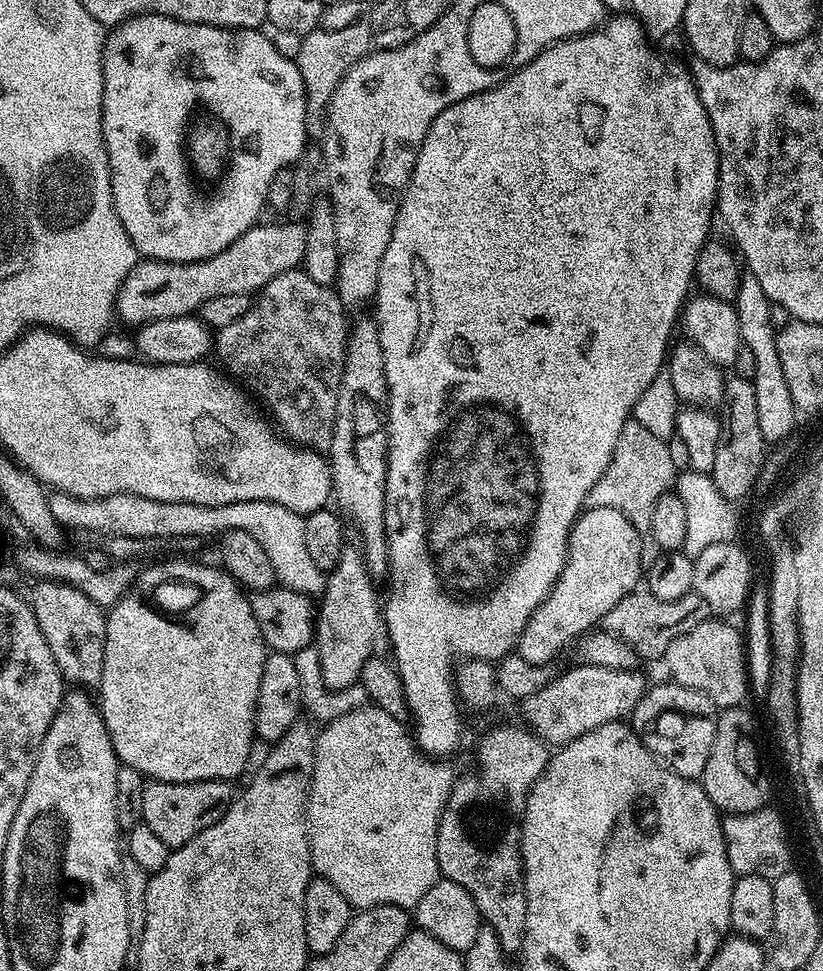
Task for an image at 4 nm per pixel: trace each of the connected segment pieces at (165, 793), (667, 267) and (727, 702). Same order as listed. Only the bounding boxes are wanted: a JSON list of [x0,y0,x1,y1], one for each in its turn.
[[142,780,234,849],[374,14,720,758],[662,619,750,710]]

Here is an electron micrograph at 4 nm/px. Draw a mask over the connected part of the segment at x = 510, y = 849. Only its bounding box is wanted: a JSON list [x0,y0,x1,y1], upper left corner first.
[436,724,550,954]

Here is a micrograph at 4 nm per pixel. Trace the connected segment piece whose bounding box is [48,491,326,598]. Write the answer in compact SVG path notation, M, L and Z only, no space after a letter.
M53 491L48 496L50 513L65 529L81 528L84 532L98 532L101 537L126 535L129 538L171 538L175 535L219 537L230 530L246 530L266 550L270 566L274 566L277 581L283 587L309 598L324 593L325 573L310 558L306 550L304 516L274 502L234 502L230 506L194 506L154 502L141 496L103 496L97 500L80 500L65 492Z

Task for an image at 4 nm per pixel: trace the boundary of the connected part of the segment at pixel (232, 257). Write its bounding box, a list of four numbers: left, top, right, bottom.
[116,222,306,326]

